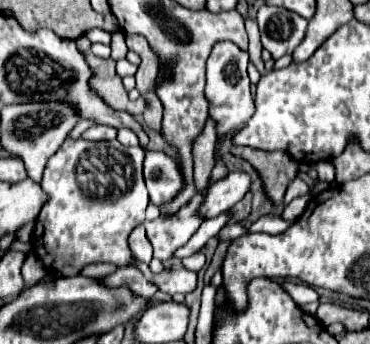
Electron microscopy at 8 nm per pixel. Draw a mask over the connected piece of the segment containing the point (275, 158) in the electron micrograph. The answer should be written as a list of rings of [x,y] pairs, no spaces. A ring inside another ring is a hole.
[[[235,147],[233,155],[243,157],[249,161],[261,175],[265,191],[273,203],[281,203],[287,185],[295,179],[299,163],[291,159],[289,155],[285,157],[283,151],[261,151],[261,149],[251,149],[251,147]]]

